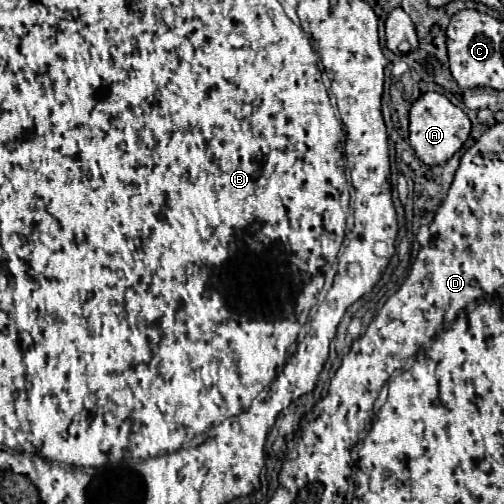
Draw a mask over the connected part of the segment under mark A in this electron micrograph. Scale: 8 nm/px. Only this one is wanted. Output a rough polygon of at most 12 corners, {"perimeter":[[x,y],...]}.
{"perimeter":[[442,93],[410,107],[410,145],[446,163],[470,135],[468,115]]}

